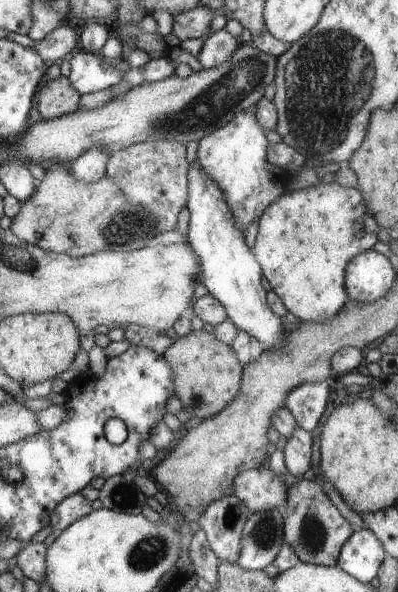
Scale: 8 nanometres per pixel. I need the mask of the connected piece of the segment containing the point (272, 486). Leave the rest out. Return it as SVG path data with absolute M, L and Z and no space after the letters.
M267 464L246 470L234 480L235 495L251 513L271 509L284 510L288 500L288 486Z

